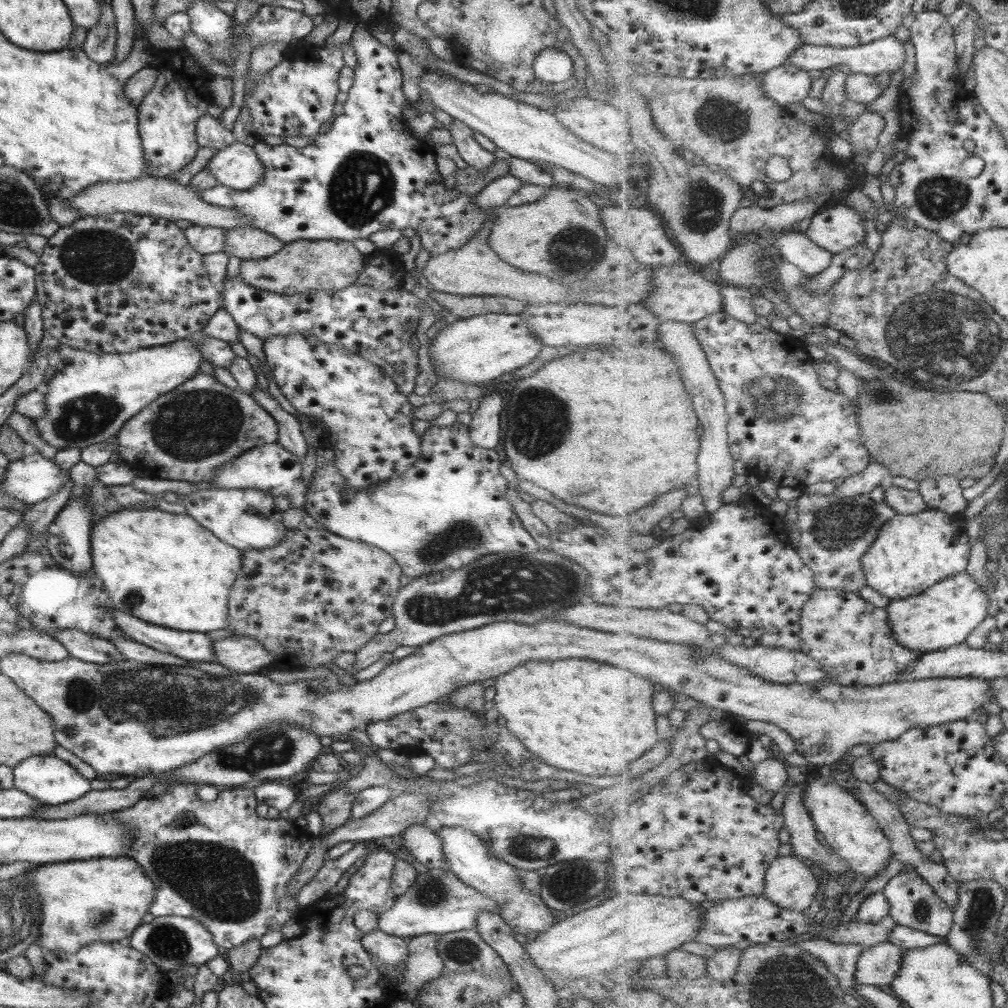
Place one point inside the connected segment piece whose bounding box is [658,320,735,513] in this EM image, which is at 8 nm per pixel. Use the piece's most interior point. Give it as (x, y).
(717, 464)

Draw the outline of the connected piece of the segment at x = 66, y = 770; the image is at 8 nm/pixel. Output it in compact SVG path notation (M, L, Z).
M29 756L12 770L13 786L43 805L58 805L77 800L89 792L89 782L75 768L55 756Z

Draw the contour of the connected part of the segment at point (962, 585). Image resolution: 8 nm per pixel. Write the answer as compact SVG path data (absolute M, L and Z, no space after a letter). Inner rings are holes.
M960 572L934 584L920 595L891 599L887 611L897 641L925 654L965 643L967 636L987 618L989 601L984 588L968 572Z

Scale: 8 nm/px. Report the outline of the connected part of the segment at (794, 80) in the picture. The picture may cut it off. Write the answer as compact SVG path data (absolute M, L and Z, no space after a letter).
M787 62L764 73L760 83L766 96L788 107L809 96L812 80L807 70Z

